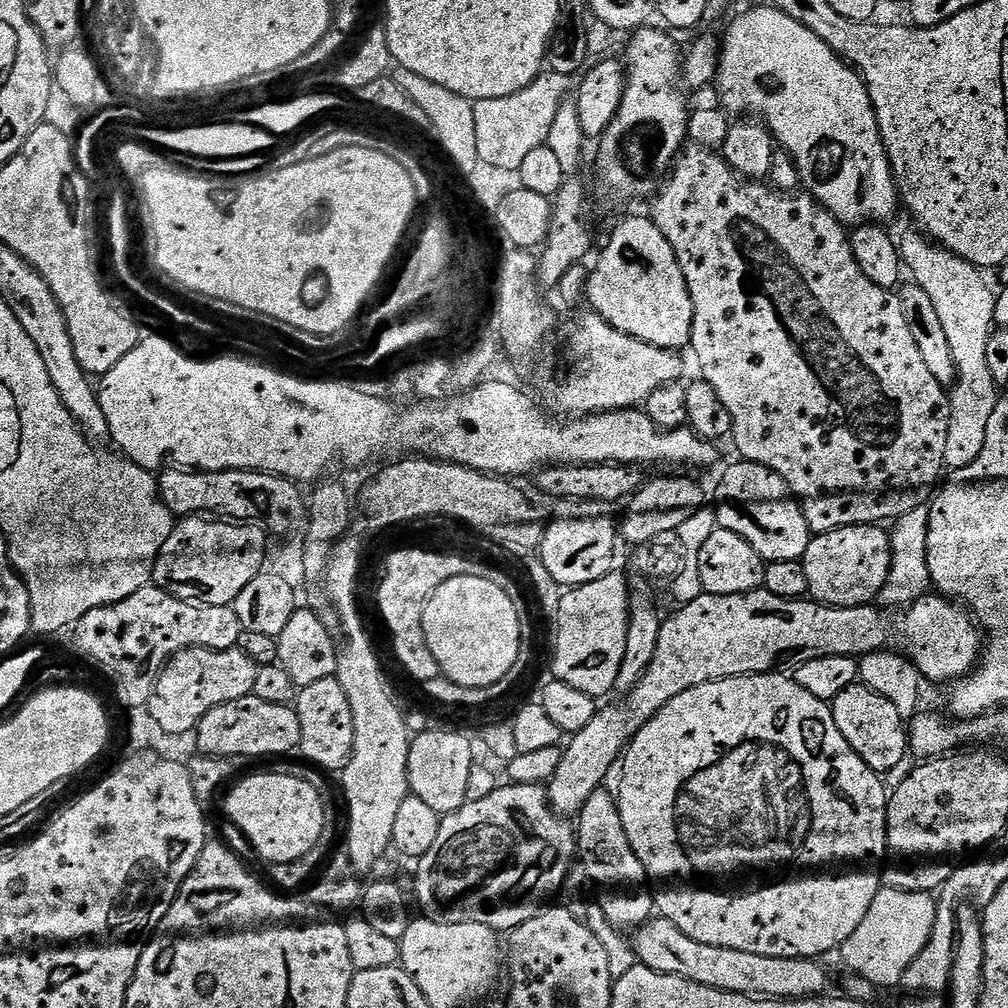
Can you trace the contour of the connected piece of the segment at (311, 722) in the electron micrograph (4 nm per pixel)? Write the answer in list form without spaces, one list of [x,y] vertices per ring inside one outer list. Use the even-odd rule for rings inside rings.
[[[331,676],[299,689],[294,711],[300,727],[298,752],[310,763],[328,772],[339,773],[343,770],[350,762],[354,750],[354,713],[350,711],[350,698],[346,698],[342,682]]]

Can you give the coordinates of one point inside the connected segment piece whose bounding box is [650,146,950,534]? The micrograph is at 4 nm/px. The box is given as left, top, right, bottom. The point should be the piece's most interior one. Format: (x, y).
(826, 387)

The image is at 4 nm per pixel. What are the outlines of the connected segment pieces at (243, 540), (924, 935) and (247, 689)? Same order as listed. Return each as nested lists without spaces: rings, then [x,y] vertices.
[[[203,515],[181,519],[156,559],[152,571],[155,587],[196,604],[235,605],[238,594],[265,567],[264,539],[264,529],[247,522],[225,522]]]
[[[881,887],[874,902],[870,902],[870,910],[866,918],[862,918],[858,930],[854,930],[854,934],[850,934],[850,938],[846,938],[846,942],[840,945],[839,955],[844,955],[844,964],[849,968],[847,969],[849,973],[861,976],[872,983],[877,990],[892,987],[895,989],[899,985],[902,974],[906,974],[910,962],[914,962],[914,958],[922,954],[922,946],[926,946],[934,930],[935,917],[936,900],[929,893],[903,892],[897,888]]]
[[[237,647],[226,650],[187,648],[165,664],[146,707],[166,734],[195,732],[202,718],[206,718],[214,706],[251,696],[254,678],[258,678],[257,664],[246,658],[246,654],[242,654]]]

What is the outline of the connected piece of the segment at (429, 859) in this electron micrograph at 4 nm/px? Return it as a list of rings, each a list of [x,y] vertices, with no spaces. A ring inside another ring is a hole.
[[[511,782],[505,783],[505,785],[505,788],[504,785],[496,787],[494,794],[482,798],[479,802],[465,802],[458,810],[447,813],[441,819],[438,838],[435,840],[434,846],[430,846],[430,854],[426,854],[415,865],[416,900],[420,903],[421,910],[424,911],[421,913],[427,919],[443,924],[481,924],[487,928],[493,928],[497,934],[508,934],[511,933],[512,929],[522,926],[530,918],[534,918],[536,913],[551,901],[548,899],[555,892],[559,893],[563,889],[564,879],[572,871],[574,861],[578,856],[578,845],[573,825],[552,811],[552,805],[548,802],[547,787],[538,784],[513,784]]]

